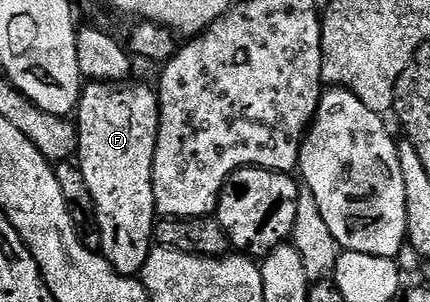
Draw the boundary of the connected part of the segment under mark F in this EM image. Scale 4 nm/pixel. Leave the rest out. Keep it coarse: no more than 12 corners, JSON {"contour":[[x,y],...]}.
{"contour":[[90,82],[76,163],[100,255],[137,277],[152,251],[158,93]]}

